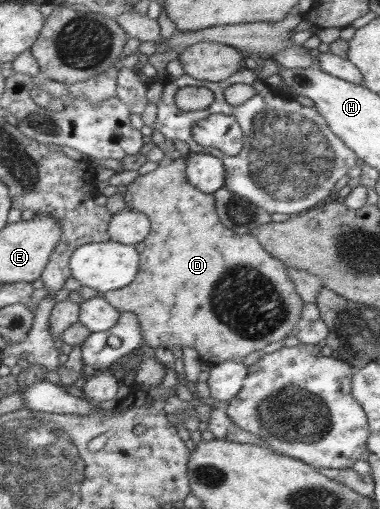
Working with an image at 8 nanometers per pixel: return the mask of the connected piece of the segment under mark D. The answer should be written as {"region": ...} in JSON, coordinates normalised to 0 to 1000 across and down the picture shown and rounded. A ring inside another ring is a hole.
{"region":[[[434,308],[413,328],[397,340],[361,346],[334,365],[326,383],[334,409],[384,420],[395,432],[395,454],[376,473],[382,491],[368,497],[358,544],[324,566],[274,574],[271,585],[316,615],[361,615],[371,664],[389,680],[439,688],[461,680],[508,684],[539,719],[592,709],[637,713],[661,692],[689,688],[705,676],[721,684],[753,662],[776,658],[795,631],[792,609],[803,591],[782,576],[776,556],[761,550],[750,521],[708,501],[658,458],[621,458],[582,438],[563,407],[563,381],[539,381],[497,361],[482,312]],[[629,578],[645,582],[639,601],[629,597]]]}

